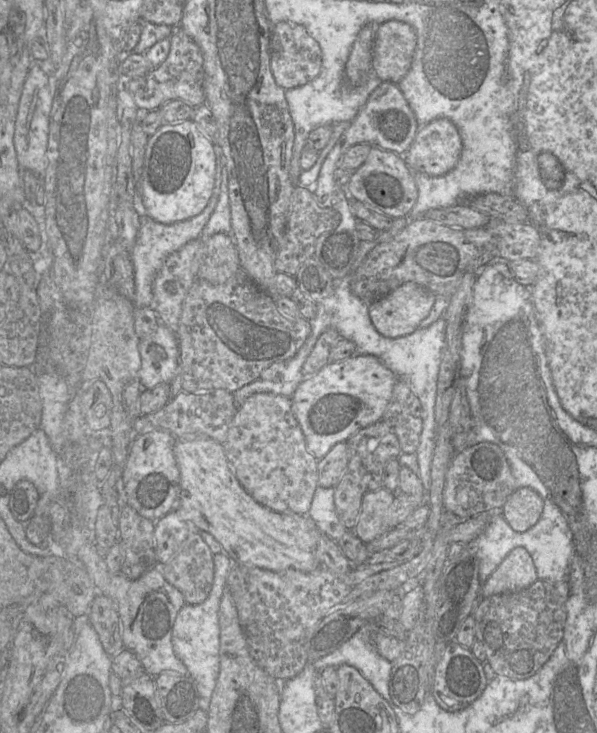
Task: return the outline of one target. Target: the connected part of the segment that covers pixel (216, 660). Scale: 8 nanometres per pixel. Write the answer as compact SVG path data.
M224 552L214 554L214 581L208 598L201 604L185 604L176 616L172 630L172 646L177 657L187 667L199 693L199 707L208 712L210 701L220 672L219 607L227 576L232 566L231 558Z

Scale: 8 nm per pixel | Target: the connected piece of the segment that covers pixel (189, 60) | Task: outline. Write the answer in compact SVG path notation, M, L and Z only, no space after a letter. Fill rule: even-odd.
M180 26L173 27L171 47L165 61L138 77L122 77L122 87L132 96L141 111L158 109L171 100L183 100L193 107L205 104L203 56L199 46Z

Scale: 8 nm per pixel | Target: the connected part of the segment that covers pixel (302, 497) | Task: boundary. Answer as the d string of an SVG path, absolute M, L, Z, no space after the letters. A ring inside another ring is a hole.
M271 393L249 396L237 409L222 445L236 478L258 503L276 512L308 515L318 486L318 460L306 445L301 426L292 411L291 398Z

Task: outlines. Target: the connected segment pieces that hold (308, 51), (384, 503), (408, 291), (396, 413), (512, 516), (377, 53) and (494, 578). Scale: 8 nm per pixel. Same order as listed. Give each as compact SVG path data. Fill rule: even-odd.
M282 21L272 26L270 42L271 70L275 82L284 90L301 87L314 80L321 71L322 51L304 26Z
M382 487L363 496L354 533L365 544L381 536L389 529L388 509L395 499L395 493Z
M405 283L369 304L369 316L384 337L397 338L413 333L425 319L436 300L431 291Z
M397 378L382 420L396 434L403 453L416 453L423 428L422 407L405 381Z
M523 487L508 497L501 514L514 531L523 533L538 522L543 507L542 497L532 488Z
M390 20L376 26L372 73L382 82L399 83L408 73L417 44L414 29Z
M524 547L514 548L486 580L482 598L516 593L528 588L537 580L534 562Z

